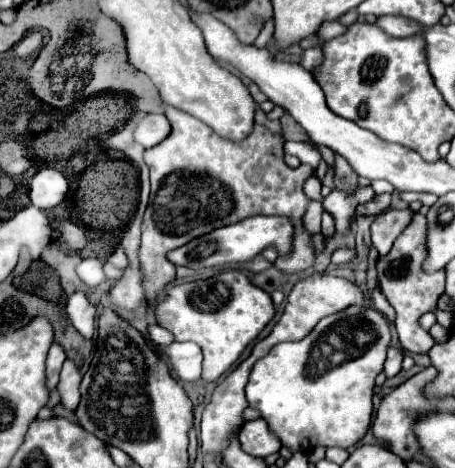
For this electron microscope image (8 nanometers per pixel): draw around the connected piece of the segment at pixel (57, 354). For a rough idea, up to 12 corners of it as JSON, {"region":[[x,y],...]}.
{"region":[[53,343],[47,355],[47,387],[57,387],[65,349]]}

